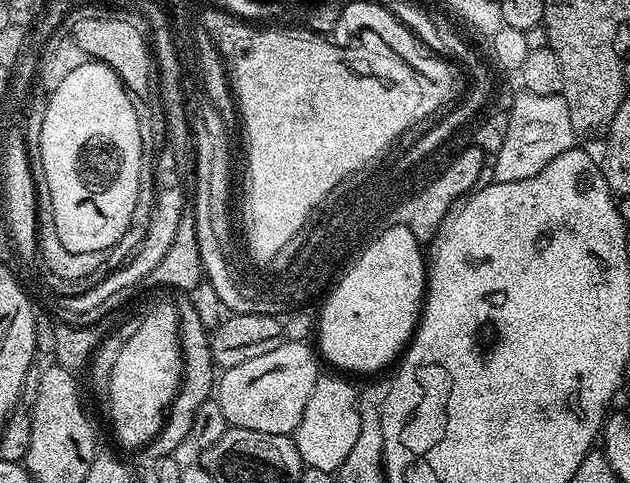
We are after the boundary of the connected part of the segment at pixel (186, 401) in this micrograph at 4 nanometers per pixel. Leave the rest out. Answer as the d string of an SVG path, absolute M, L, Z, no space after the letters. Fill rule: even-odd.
M181 295L175 301L178 310L178 342L182 350L182 362L184 373L180 376L180 389L176 391L176 397L172 400L172 406L166 413L164 425L160 427L160 433L143 448L139 449L141 465L147 466L158 462L158 458L166 458L173 455L183 440L187 441L192 434L194 426L194 413L213 395L218 383L218 369L214 358L210 354L210 332L209 329L198 322L198 310L194 310L194 302L191 295Z

